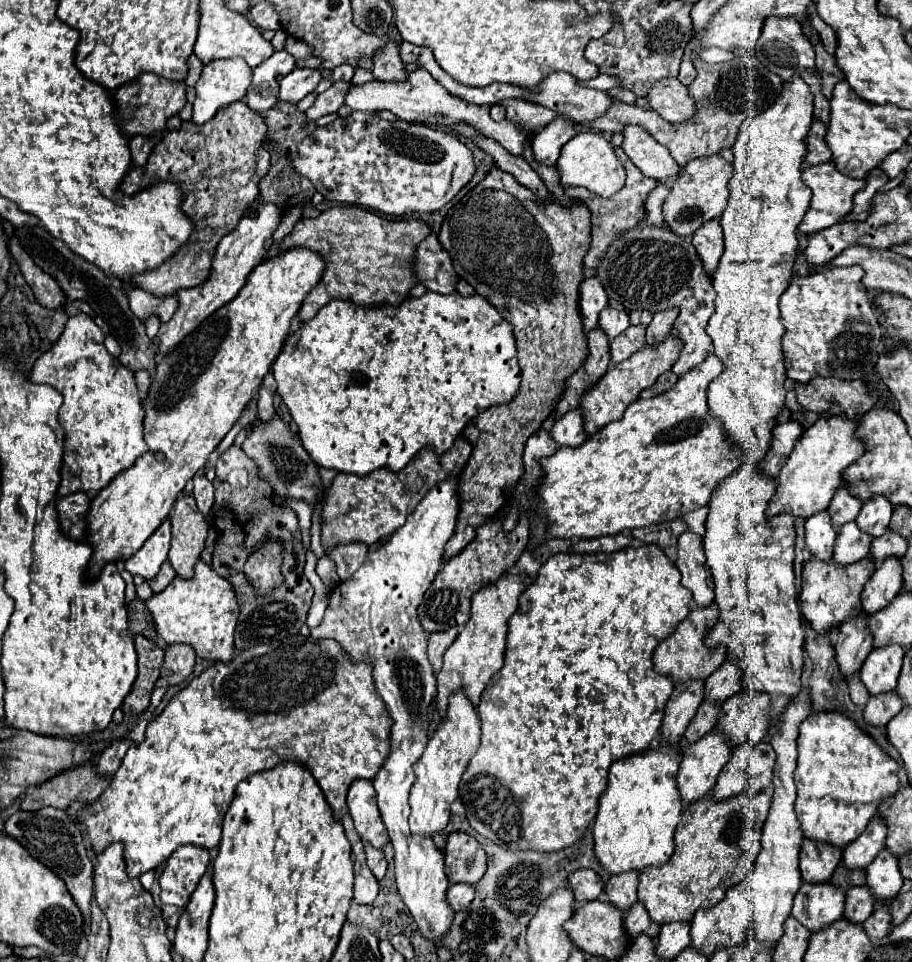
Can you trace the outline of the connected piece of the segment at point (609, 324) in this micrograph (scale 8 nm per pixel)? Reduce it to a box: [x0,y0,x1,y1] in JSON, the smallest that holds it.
[598,307,630,339]

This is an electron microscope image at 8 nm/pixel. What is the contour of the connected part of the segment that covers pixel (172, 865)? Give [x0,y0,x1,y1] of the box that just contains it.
[160,845,208,907]

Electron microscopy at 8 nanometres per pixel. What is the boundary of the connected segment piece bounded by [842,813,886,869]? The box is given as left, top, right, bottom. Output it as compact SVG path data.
M876 813L868 823L866 831L844 847L846 849L846 853L842 851L844 865L852 869L868 867L872 859L878 855L878 851L884 847L884 839L886 839L886 821L882 821L882 815Z

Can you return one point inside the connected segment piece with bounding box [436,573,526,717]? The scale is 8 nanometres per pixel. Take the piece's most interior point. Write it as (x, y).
(478, 652)

